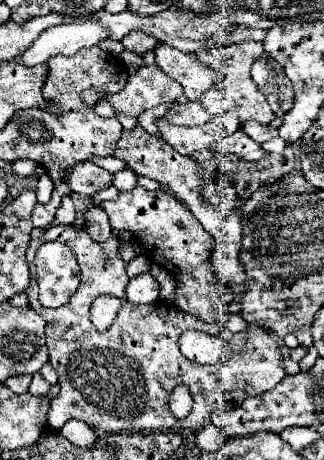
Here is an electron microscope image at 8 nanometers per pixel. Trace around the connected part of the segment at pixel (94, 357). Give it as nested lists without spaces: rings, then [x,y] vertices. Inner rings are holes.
[[[55,226],[55,228],[47,228],[47,230],[43,232],[43,236],[41,236],[41,238],[31,240],[27,254],[35,254],[35,252],[37,252],[37,248],[39,248],[43,242],[47,242],[47,240],[59,240],[59,242],[67,244],[67,246],[75,252],[77,262],[79,262],[79,266],[81,266],[81,284],[79,284],[79,288],[77,288],[75,296],[69,300],[69,304],[65,304],[65,306],[61,306],[61,308],[43,308],[43,306],[39,304],[39,300],[37,300],[37,280],[35,280],[35,270],[33,270],[33,266],[31,266],[31,264],[33,264],[33,258],[27,258],[29,272],[31,272],[31,282],[29,282],[29,288],[25,290],[25,294],[27,294],[27,298],[29,298],[29,306],[33,306],[33,310],[37,310],[37,312],[45,318],[45,322],[47,322],[49,364],[55,368],[55,372],[57,372],[57,376],[59,376],[59,386],[61,386],[61,392],[59,392],[59,396],[51,402],[51,408],[49,408],[49,414],[47,414],[47,422],[49,422],[49,426],[51,426],[53,430],[61,430],[61,426],[65,426],[65,422],[67,422],[67,420],[71,420],[71,418],[83,420],[85,424],[89,424],[93,430],[99,430],[99,432],[121,432],[121,430],[133,430],[133,432],[143,432],[143,430],[195,430],[195,428],[201,428],[201,426],[209,424],[209,422],[211,422],[211,414],[203,414],[203,416],[189,414],[189,416],[187,416],[187,418],[183,418],[183,420],[177,420],[177,418],[171,414],[171,410],[169,410],[169,406],[167,406],[165,396],[169,396],[169,394],[173,392],[173,388],[175,388],[175,386],[179,386],[179,384],[187,386],[187,388],[191,390],[191,398],[195,400],[195,406],[197,406],[197,404],[201,404],[201,406],[205,406],[205,410],[229,410],[231,406],[237,406],[237,404],[241,402],[241,396],[239,396],[239,394],[235,396],[235,386],[233,386],[233,380],[235,380],[235,374],[237,374],[237,364],[235,364],[233,360],[219,362],[219,364],[215,364],[215,366],[201,366],[201,364],[193,364],[193,362],[189,362],[189,360],[179,352],[177,340],[179,340],[179,336],[181,336],[185,330],[193,330],[193,328],[195,328],[195,330],[199,330],[199,332],[213,334],[213,324],[197,322],[197,318],[195,318],[195,316],[191,316],[191,314],[181,314],[173,304],[167,304],[167,302],[155,302],[155,304],[147,304],[147,306],[131,306],[131,304],[127,304],[127,302],[123,300],[123,298],[125,298],[125,286],[127,286],[127,274],[125,274],[125,262],[119,258],[119,250],[117,250],[119,240],[117,240],[117,238],[109,238],[107,242],[97,244],[97,242],[93,242],[93,240],[91,240],[91,236],[89,236],[87,232],[79,232],[79,230],[75,230],[73,226]],[[103,294],[116,296],[120,300],[123,300],[123,304],[121,304],[121,308],[119,308],[119,312],[117,312],[117,318],[115,318],[113,326],[111,326],[107,332],[97,332],[97,330],[95,330],[95,326],[93,326],[93,324],[91,324],[91,320],[89,320],[89,308],[91,308],[93,300],[95,300],[97,296],[103,296]],[[189,418],[197,418],[197,422],[193,422],[193,426],[189,426]]]

